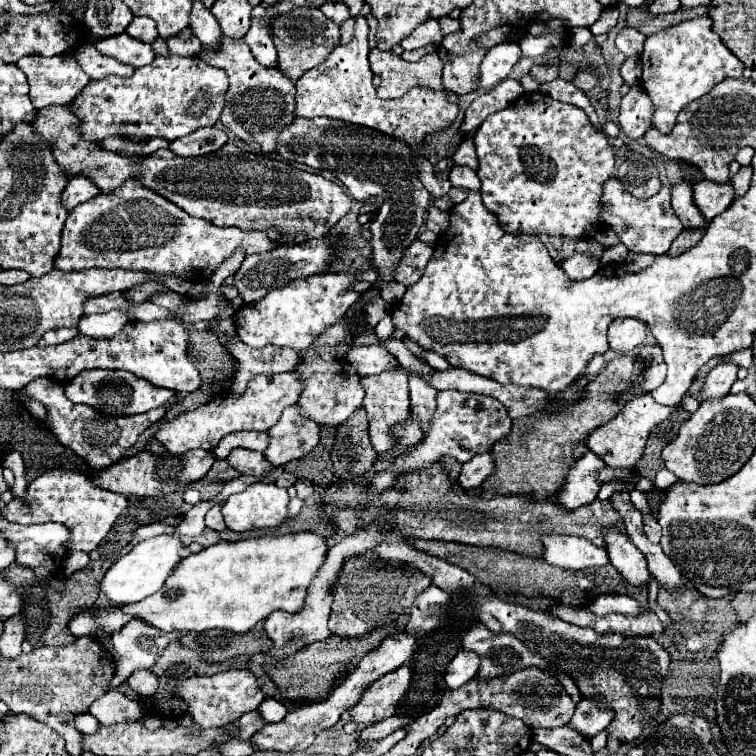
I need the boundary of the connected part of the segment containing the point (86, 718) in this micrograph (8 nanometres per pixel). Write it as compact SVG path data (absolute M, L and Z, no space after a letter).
M76 715L76 729L80 731L80 733L96 733L96 729L98 729L100 725L98 725L98 721L92 717L92 715Z

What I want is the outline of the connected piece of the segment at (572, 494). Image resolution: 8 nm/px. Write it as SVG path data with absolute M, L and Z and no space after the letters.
M588 451L574 463L574 465L570 467L570 471L566 473L568 477L564 477L564 483L562 483L562 487L558 489L558 493L556 493L556 503L562 505L562 507L568 509L568 511L576 511L578 507L592 503L592 501L596 499L596 493L600 491L600 483L596 481L596 473L598 473L602 467L604 467L604 461L591 451Z

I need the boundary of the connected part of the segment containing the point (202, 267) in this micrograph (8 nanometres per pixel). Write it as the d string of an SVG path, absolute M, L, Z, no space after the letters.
M128 179L120 185L120 197L92 197L68 213L54 267L60 271L82 271L92 267L146 269L204 283L238 247L244 247L246 255L252 255L272 249L274 243L260 233L244 233L236 227L220 229L204 219L190 217L136 179Z

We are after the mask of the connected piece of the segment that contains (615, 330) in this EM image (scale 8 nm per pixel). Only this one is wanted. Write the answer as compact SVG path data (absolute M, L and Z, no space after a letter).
M614 319L608 327L610 349L616 353L628 353L642 345L646 337L646 323L638 319Z

